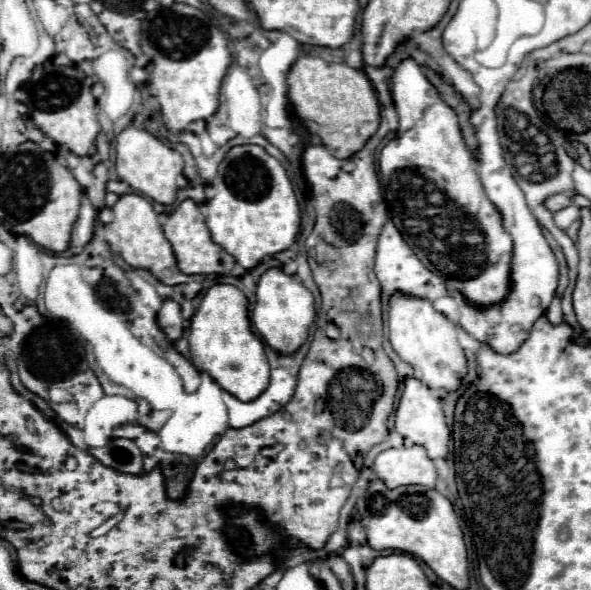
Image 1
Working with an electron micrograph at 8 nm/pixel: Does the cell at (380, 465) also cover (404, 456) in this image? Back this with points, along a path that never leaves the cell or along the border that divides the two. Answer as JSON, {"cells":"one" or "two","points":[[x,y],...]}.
{"cells":"one","points":[[395,466]]}

